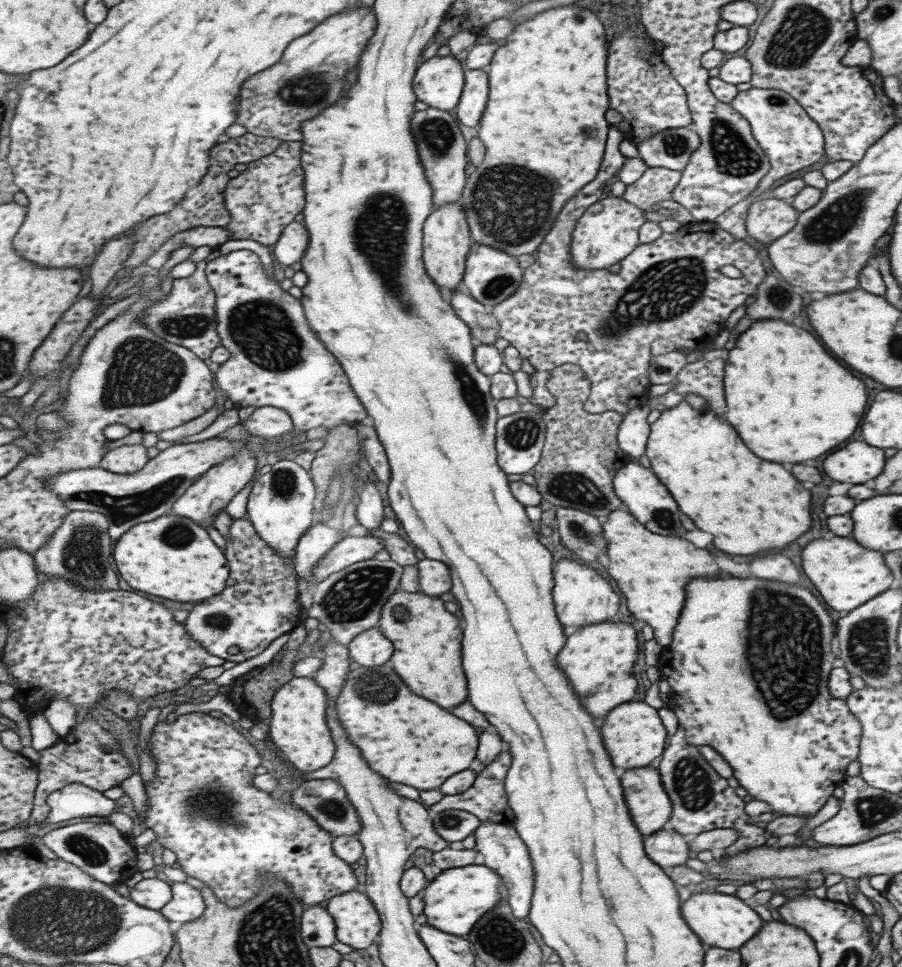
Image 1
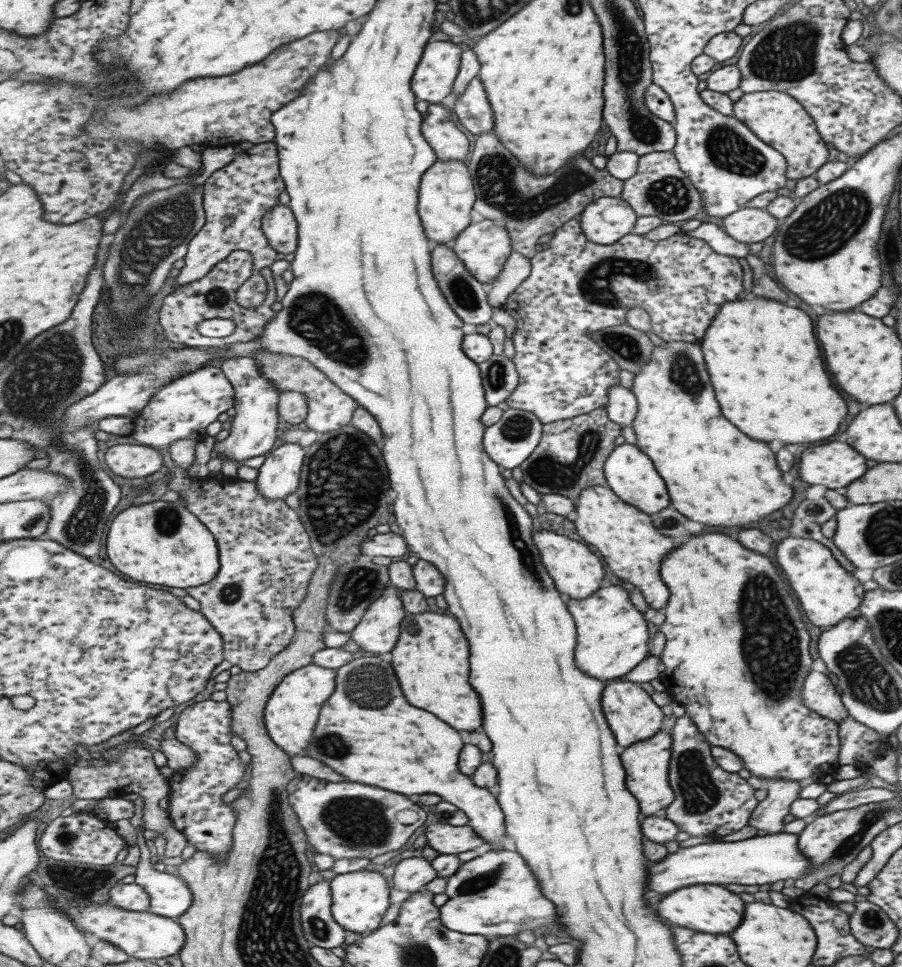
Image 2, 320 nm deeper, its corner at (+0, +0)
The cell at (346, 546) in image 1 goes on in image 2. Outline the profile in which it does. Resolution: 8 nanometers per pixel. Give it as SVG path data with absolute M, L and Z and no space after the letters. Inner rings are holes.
M389 531L367 539L362 544L362 554L373 556L388 556L392 560L400 560L411 554L409 543L400 534Z

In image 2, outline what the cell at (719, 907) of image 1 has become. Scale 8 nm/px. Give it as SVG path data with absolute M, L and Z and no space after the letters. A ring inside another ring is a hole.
M700 884L667 893L663 900L659 900L656 908L658 916L669 920L672 925L707 934L727 934L737 926L737 922L741 922L744 902L738 895L725 889L724 885Z

